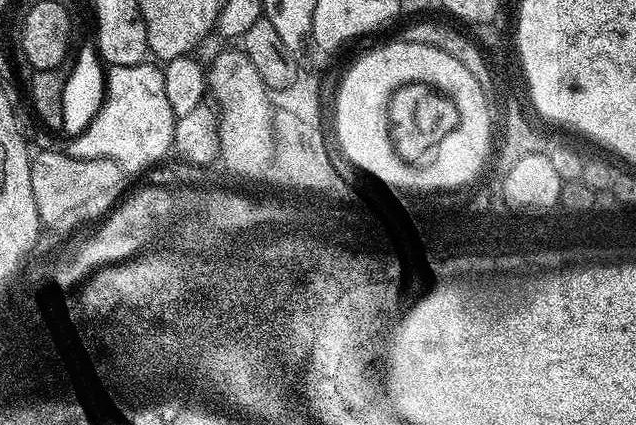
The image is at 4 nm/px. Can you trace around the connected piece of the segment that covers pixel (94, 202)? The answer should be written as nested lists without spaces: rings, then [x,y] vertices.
[[[56,148],[40,151],[37,149],[32,155],[30,164],[30,188],[34,188],[34,204],[38,204],[41,227],[45,231],[53,230],[51,233],[56,236],[72,234],[83,226],[91,227],[99,223],[112,213],[113,207],[120,202],[126,190],[126,187],[124,188],[126,171],[116,162],[111,162],[108,158],[74,158],[60,162],[59,152],[60,150]]]

